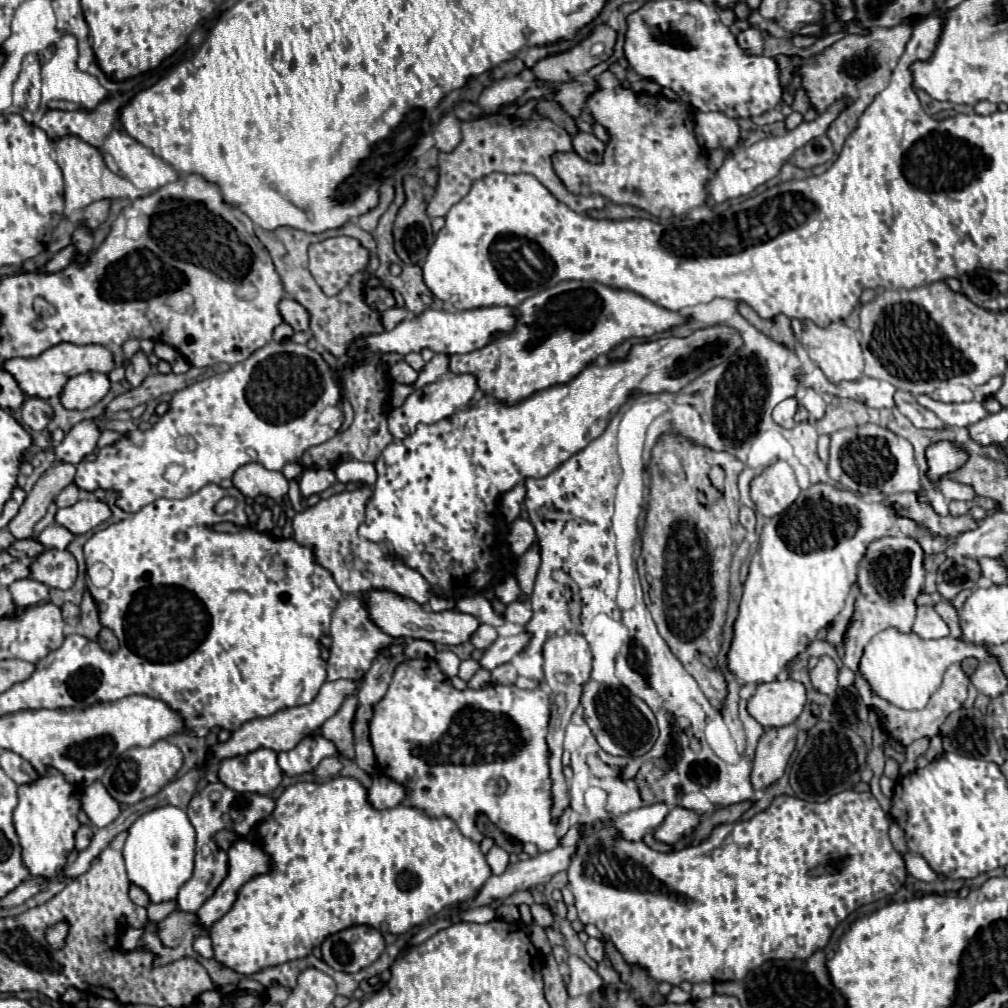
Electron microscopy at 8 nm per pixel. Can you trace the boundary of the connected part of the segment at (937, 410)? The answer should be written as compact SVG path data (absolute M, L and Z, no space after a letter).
M922 394L922 396L918 396L918 402L920 402L920 406L932 410L948 426L968 426L968 424L974 424L988 416L984 406L976 400L962 402L962 404L946 404L946 402L938 402L938 400Z

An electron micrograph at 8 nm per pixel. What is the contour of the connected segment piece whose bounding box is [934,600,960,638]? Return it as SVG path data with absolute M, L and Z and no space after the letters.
M942 600L942 602L934 604L934 610L942 616L942 620L946 620L946 624L948 624L948 628L950 628L950 636L958 638L958 636L960 636L960 626L958 626L958 614L956 614L954 606L952 606L950 602Z

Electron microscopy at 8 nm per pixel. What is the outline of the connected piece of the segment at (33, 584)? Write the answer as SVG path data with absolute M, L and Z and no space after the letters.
M30 578L16 580L14 584L8 586L8 590L18 606L32 606L32 604L42 602L48 596L48 586Z

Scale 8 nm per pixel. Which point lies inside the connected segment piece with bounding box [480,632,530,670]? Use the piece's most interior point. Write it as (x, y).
(502, 650)

